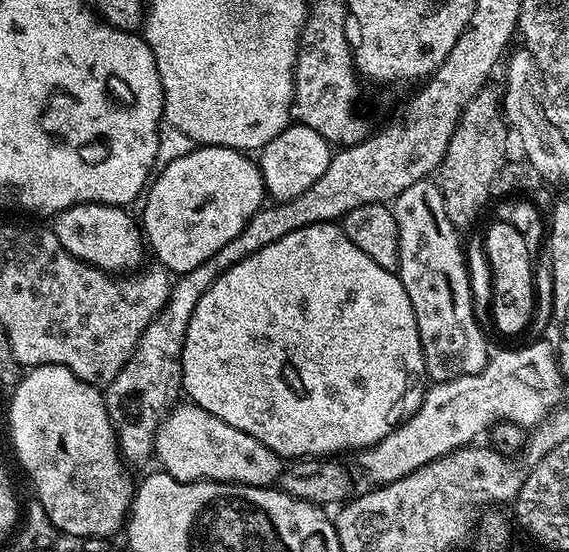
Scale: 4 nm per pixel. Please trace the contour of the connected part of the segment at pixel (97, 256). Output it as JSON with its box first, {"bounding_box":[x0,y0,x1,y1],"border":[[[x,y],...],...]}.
{"bounding_box":[52,203,144,273],"border":[[[77,203],[53,216],[52,229],[60,245],[64,245],[64,249],[68,249],[72,257],[90,263],[102,271],[130,273],[141,264],[138,262],[142,259],[142,247],[144,251],[144,235],[135,216],[133,219],[128,212],[126,207]]]}

